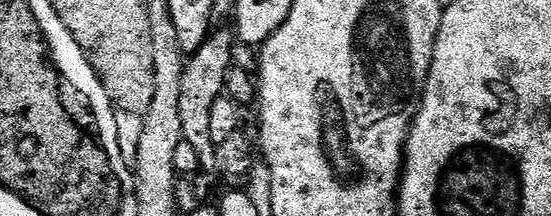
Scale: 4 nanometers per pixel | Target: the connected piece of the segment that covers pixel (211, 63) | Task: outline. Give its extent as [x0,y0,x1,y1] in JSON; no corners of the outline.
[182,27,237,166]

